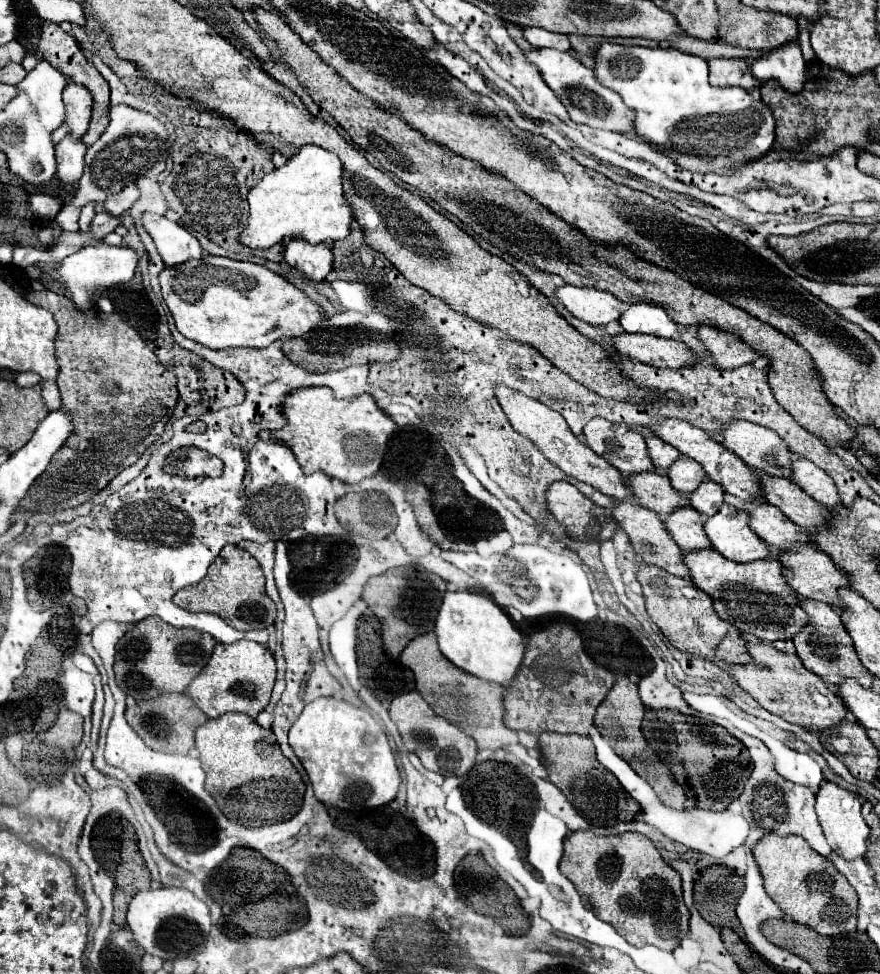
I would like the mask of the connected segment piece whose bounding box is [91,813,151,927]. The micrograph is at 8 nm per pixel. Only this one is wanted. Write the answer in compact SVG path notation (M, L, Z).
M109 813L109 815L101 817L99 821L95 821L93 831L91 831L91 849L95 853L97 863L115 879L115 893L113 893L115 915L113 915L113 921L119 927L125 927L125 913L127 913L129 901L141 889L149 889L149 883L151 883L151 875L149 875L149 871L145 871L145 861L143 861L139 847L137 847L135 829L121 813Z

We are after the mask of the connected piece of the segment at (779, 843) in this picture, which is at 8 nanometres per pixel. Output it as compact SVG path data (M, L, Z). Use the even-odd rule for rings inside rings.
M765 835L753 849L755 861L765 879L765 893L793 921L809 925L819 935L839 935L857 929L857 895L831 861L813 851L803 837Z

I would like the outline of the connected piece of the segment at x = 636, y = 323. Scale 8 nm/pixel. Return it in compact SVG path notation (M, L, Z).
M637 303L631 305L619 319L627 333L647 333L657 337L675 337L677 325L667 317L667 311L659 305Z

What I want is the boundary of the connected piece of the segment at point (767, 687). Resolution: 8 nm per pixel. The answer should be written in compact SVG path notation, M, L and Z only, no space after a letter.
M751 641L747 647L753 661L749 665L727 667L727 671L761 707L765 707L773 715L783 717L785 721L791 721L817 733L835 729L841 721L845 721L847 707L843 699L821 677L805 669L797 655L781 653L771 643Z

